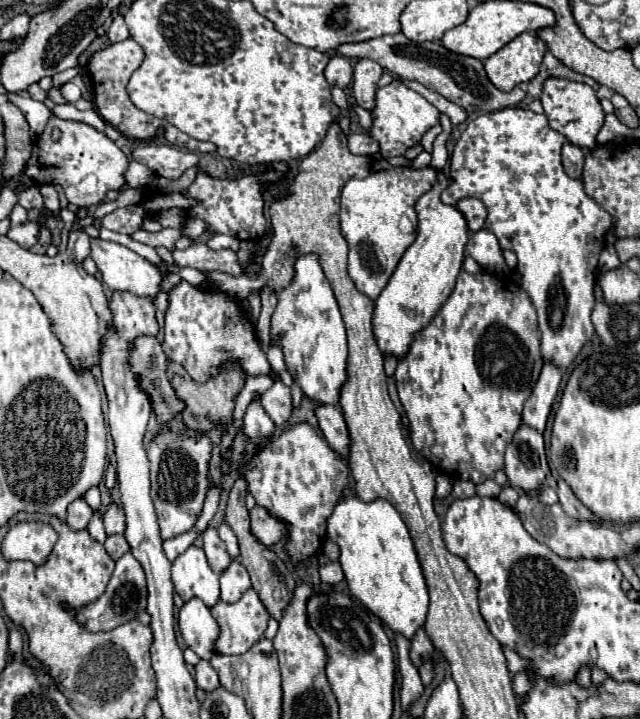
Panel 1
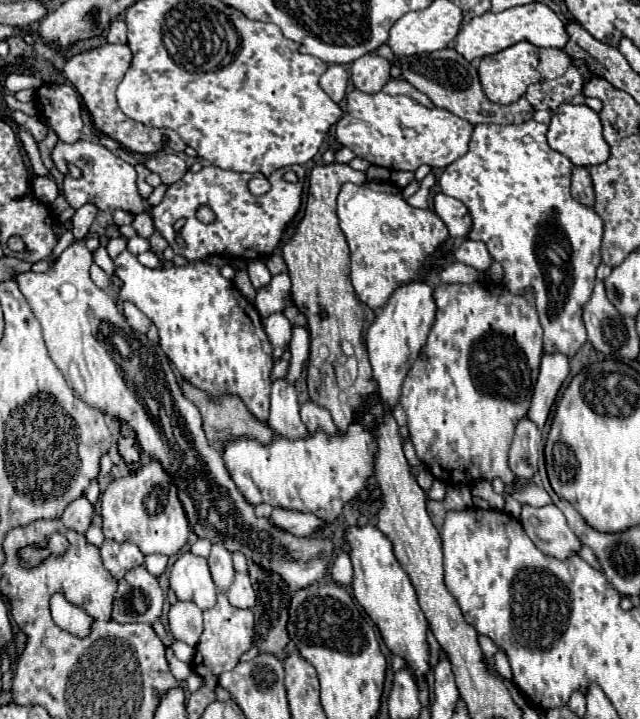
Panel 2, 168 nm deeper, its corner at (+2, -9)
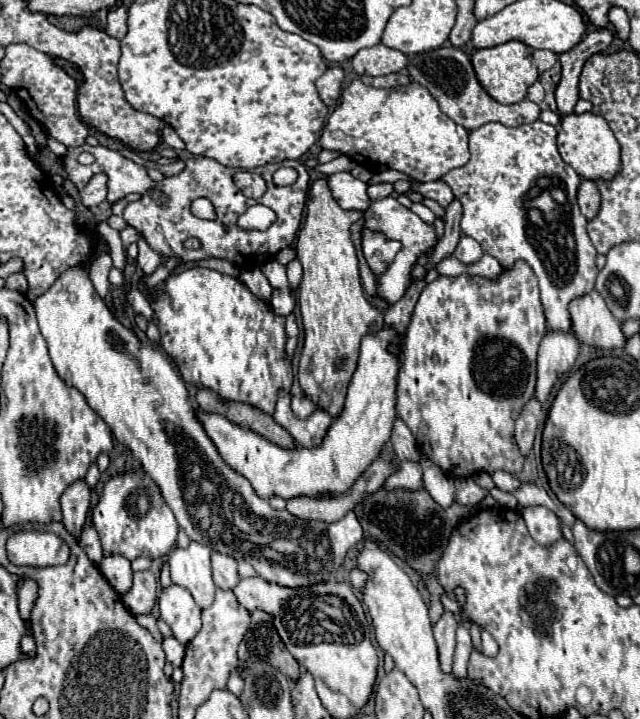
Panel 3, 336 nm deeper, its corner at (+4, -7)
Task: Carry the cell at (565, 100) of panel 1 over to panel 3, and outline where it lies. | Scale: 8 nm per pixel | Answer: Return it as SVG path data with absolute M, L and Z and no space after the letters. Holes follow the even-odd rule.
M571 113L567 117L561 117L557 143L563 161L571 165L583 179L599 181L599 179L613 179L615 175L619 175L621 167L619 143L603 117L593 113L583 113L583 115Z

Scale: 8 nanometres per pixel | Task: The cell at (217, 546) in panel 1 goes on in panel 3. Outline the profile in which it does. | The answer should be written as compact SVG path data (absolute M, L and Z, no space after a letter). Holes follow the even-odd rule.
M213 551L211 555L211 563L213 563L213 581L219 589L233 589L239 583L239 573L237 573L237 561L229 555L217 553Z

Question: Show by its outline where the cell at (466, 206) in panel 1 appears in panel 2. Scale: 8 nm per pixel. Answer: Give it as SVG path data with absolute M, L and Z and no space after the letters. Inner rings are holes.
M443 193L435 195L435 213L443 219L443 223L449 229L449 235L459 241L459 239L467 239L469 229L473 225L467 207L453 197L447 197Z

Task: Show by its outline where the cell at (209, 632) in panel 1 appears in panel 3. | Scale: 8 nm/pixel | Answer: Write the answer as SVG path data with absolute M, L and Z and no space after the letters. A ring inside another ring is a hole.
M169 585L159 593L159 611L163 621L171 627L173 637L187 645L201 629L201 609L191 593L181 585Z

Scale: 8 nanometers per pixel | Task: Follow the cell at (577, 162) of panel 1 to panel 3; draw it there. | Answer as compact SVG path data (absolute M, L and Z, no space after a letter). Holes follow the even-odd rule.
M587 179L581 181L581 185L579 185L579 207L581 207L581 213L589 221L599 213L601 197L599 197L599 189L593 181L587 181Z

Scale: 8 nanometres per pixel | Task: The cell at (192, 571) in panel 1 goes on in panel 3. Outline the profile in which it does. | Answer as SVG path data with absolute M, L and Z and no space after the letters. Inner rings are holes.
M191 541L189 547L175 547L169 553L171 581L187 587L195 603L205 609L213 603L215 583L211 579L211 549L207 545Z

